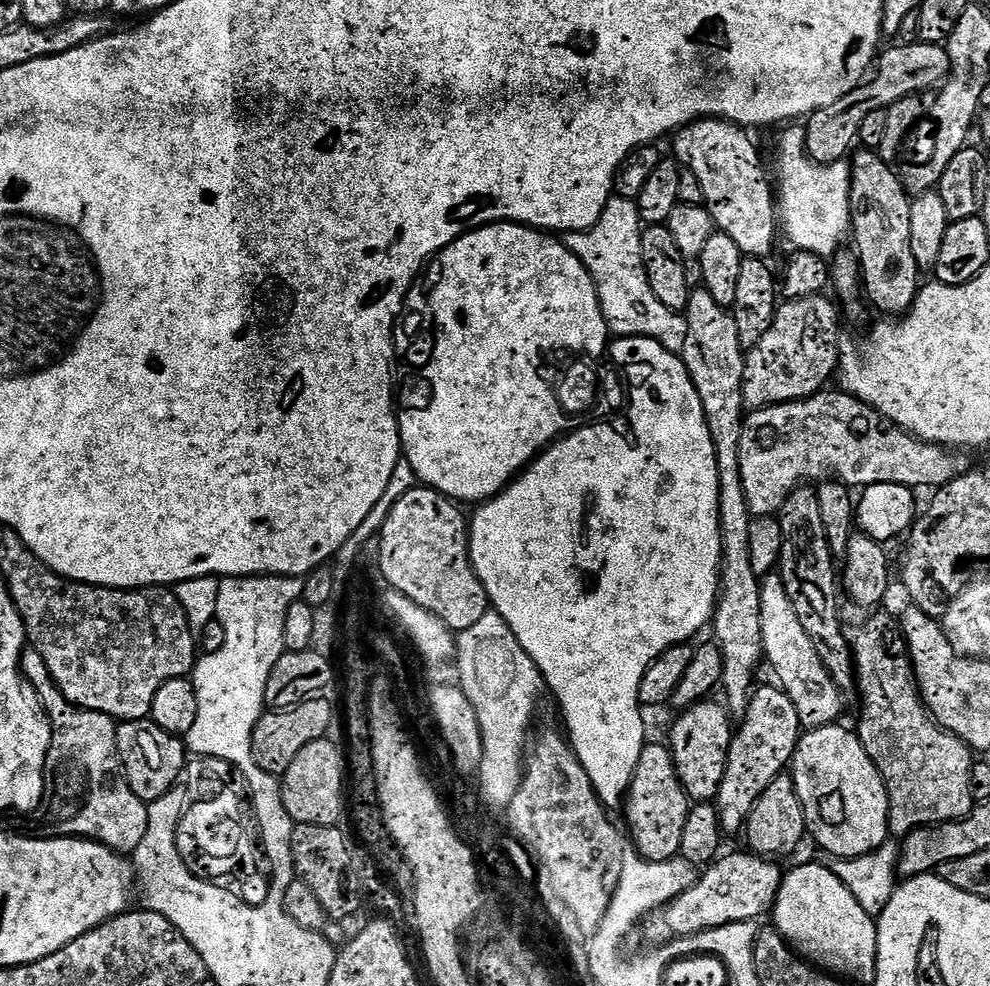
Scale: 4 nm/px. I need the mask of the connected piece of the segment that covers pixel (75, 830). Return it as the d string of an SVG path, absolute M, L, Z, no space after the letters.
M30 646L25 647L20 655L20 675L30 685L35 699L52 723L52 741L44 767L44 799L40 801L38 809L39 835L44 838L78 836L85 840L96 840L121 854L135 853L138 842L142 842L146 834L148 804L137 798L124 777L124 767L120 765L120 755L116 749L117 721L101 712L91 712L70 703L62 690L58 690L50 670L46 670L42 654L38 654L38 650Z

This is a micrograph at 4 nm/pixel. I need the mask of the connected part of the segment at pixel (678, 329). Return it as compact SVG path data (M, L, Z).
M613 195L598 222L584 232L567 233L566 243L568 249L584 263L596 284L600 309L608 323L609 333L617 337L648 336L659 340L663 348L683 353L688 321L681 313L662 306L654 290L650 290L642 258L642 221L635 200Z

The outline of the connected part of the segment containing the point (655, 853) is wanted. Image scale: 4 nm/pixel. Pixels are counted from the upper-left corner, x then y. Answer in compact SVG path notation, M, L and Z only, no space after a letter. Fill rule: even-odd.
M645 743L626 797L628 828L632 831L630 839L640 855L653 861L675 857L682 846L682 829L686 827L689 807L689 798L672 761L671 747L667 743Z

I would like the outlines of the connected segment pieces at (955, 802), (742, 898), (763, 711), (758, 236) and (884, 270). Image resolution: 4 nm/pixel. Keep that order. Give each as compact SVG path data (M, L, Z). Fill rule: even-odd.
M876 610L871 613L872 616L860 629L856 632L856 637L851 637L850 643L852 646L852 662L856 665L856 678L854 681L855 687L860 687L860 728L858 727L858 735L862 746L866 750L866 754L870 754L870 758L874 762L874 766L880 772L880 777L884 779L886 786L886 794L888 795L888 830L893 837L907 837L909 832L915 828L926 828L930 824L945 824L951 820L962 820L965 816L969 816L974 807L974 801L970 794L970 770L974 763L973 749L962 743L958 737L952 732L948 732L945 728L940 727L935 720L932 719L932 714L928 707L924 704L924 699L920 696L920 688L916 685L916 675L912 669L912 659L908 653L908 643L904 637L904 629L901 621L896 620L888 612L880 612L884 610Z
M746 850L741 852L719 857L699 875L698 880L690 889L678 895L676 899L663 908L644 918L640 932L642 930L643 936L650 942L649 945L665 945L679 937L692 936L729 923L757 921L766 912L771 913L773 911L784 877L783 870L780 870L777 861L769 857L757 856L755 853Z
M779 686L757 687L752 693L750 706L735 729L728 751L726 774L714 801L720 814L721 829L725 833L739 833L743 829L750 810L754 810L754 802L758 802L766 786L770 786L770 782L774 782L774 778L781 776L791 765L801 735L798 710L794 710L794 702L790 702L784 689Z
M696 120L685 128L675 133L672 148L675 159L687 171L702 182L702 194L704 204L712 216L713 225L719 231L725 232L730 238L734 238L738 250L745 256L771 257L772 247L776 244L776 232L778 236L778 204L774 199L774 184L771 179L764 177L764 164L760 161L760 152L756 149L754 141L748 137L749 133L739 124L731 124L728 120Z
M856 150L851 153L852 189L850 190L850 210L852 211L851 235L856 236L855 255L860 262L862 288L869 300L880 314L904 314L916 301L916 294L922 287L921 269L914 262L914 250L910 250L910 210L912 200L904 189L903 179L898 175L891 163L880 157L876 150Z

